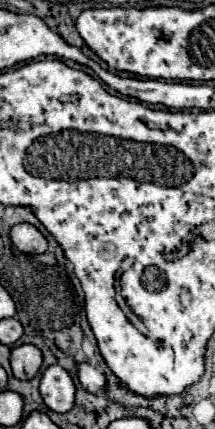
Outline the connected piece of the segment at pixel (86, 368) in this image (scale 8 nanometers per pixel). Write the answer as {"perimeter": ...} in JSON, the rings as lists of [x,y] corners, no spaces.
{"perimeter":[[[84,362],[84,364],[78,366],[78,378],[80,378],[80,384],[88,392],[92,392],[96,396],[104,396],[104,392],[106,392],[106,376],[100,370],[96,370],[94,366]]]}

